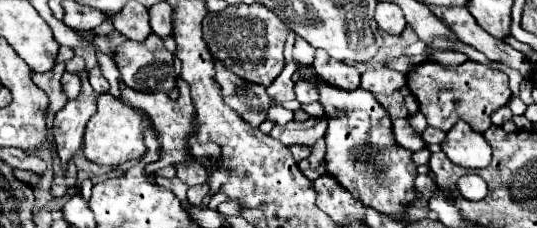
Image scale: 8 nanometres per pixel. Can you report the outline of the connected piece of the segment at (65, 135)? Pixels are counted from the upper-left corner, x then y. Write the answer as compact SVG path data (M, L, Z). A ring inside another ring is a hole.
M71 58L67 62L67 70L73 74L79 74L83 80L81 94L75 100L69 100L63 110L57 112L55 116L55 142L57 142L57 154L61 158L61 166L67 168L69 160L79 152L83 144L83 130L89 118L95 114L95 104L97 104L97 94L87 82L87 72L85 72L85 62L83 58Z

